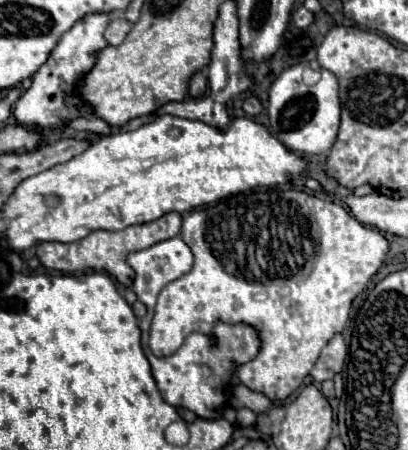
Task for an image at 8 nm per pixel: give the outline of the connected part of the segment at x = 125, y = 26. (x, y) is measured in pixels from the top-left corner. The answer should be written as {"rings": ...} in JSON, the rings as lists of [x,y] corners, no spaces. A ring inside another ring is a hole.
{"rings":[[[123,16],[111,18],[111,22],[109,22],[107,30],[105,30],[105,40],[107,40],[107,44],[119,46],[119,44],[127,38],[127,34],[131,32],[131,28],[133,28],[133,24],[131,24],[129,20],[125,20]]]}

